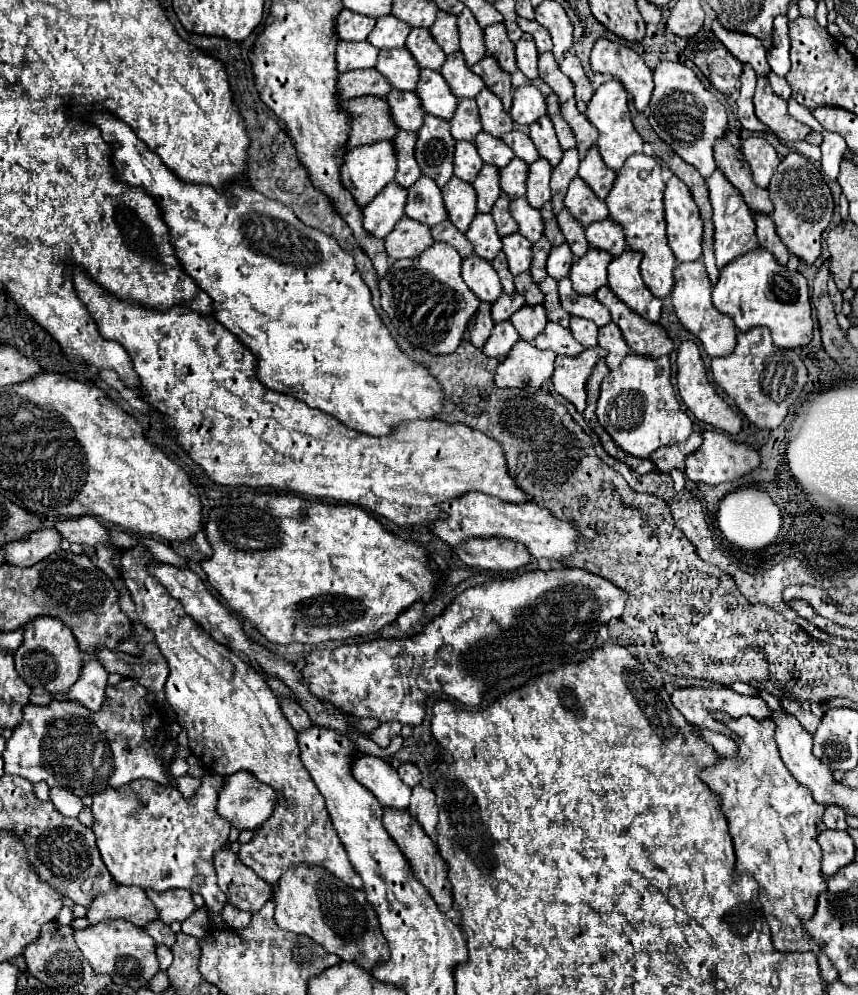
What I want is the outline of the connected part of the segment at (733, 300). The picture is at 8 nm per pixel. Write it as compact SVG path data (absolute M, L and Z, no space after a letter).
M756 249L738 257L720 271L720 279L712 289L712 305L732 317L738 331L752 327L768 327L772 341L780 349L802 349L812 341L812 317L806 277L780 267L766 249Z

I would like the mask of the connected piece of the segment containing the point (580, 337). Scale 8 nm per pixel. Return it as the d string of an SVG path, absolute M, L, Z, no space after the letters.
M572 317L570 319L570 331L578 343L582 343L586 349L596 347L596 337L598 337L598 327L592 321Z

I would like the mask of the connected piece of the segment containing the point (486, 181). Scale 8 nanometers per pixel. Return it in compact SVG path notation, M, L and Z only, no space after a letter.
M484 165L476 177L476 181L472 183L472 187L476 189L478 195L478 203L476 203L476 211L478 213L490 213L494 201L500 197L500 185L498 185L498 171L490 169L490 165Z

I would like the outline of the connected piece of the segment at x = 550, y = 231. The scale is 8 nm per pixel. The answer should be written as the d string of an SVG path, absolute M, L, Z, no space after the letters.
M550 201L546 205L540 207L540 213L542 213L542 221L544 221L544 237L554 245L562 245L564 243L564 237L562 237L562 231L558 229L558 223L556 223L556 215L552 213L552 205Z

